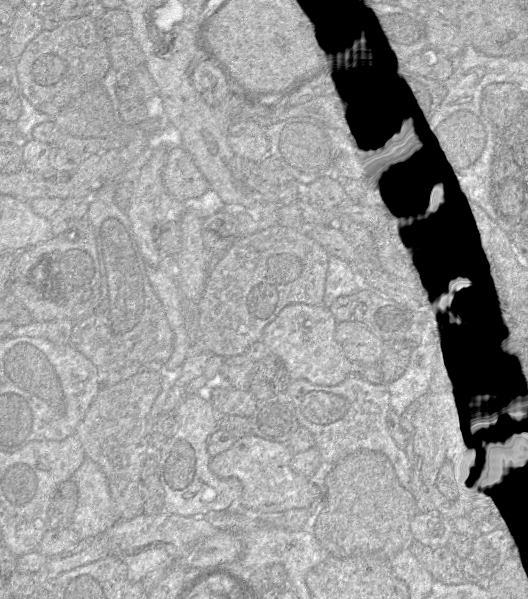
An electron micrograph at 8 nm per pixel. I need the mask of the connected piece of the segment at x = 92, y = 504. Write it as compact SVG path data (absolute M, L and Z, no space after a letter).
M85 457L81 466L73 474L72 479L78 489L78 501L70 528L78 534L80 540L104 533L118 521L117 516L114 515L105 474L97 463Z

